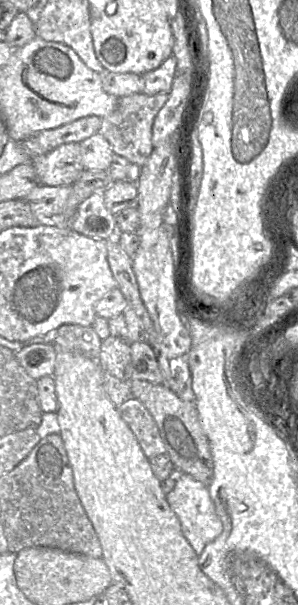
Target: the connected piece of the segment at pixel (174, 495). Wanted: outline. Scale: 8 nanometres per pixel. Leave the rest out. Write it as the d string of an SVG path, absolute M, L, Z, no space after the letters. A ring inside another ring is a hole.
M182 474L166 500L180 521L184 537L199 556L223 530L208 487Z

